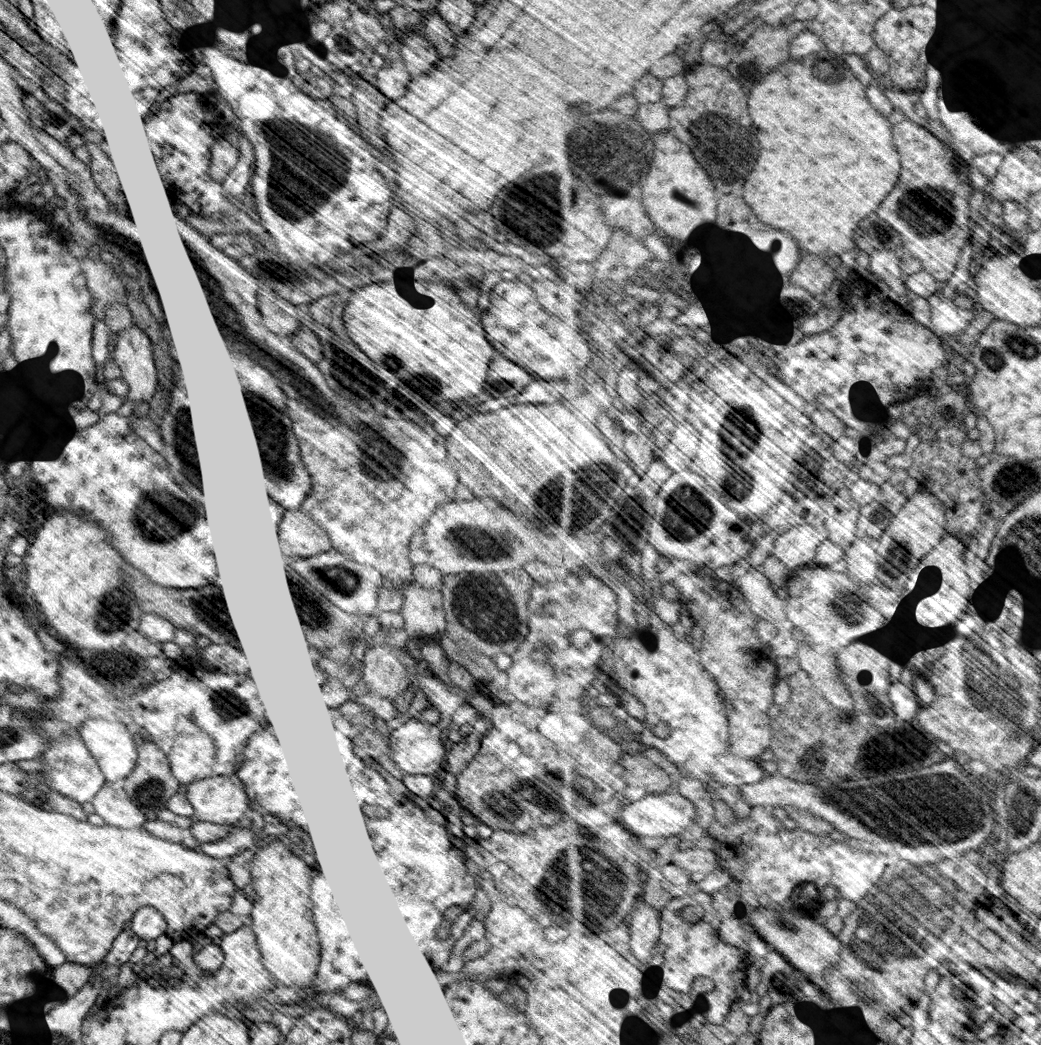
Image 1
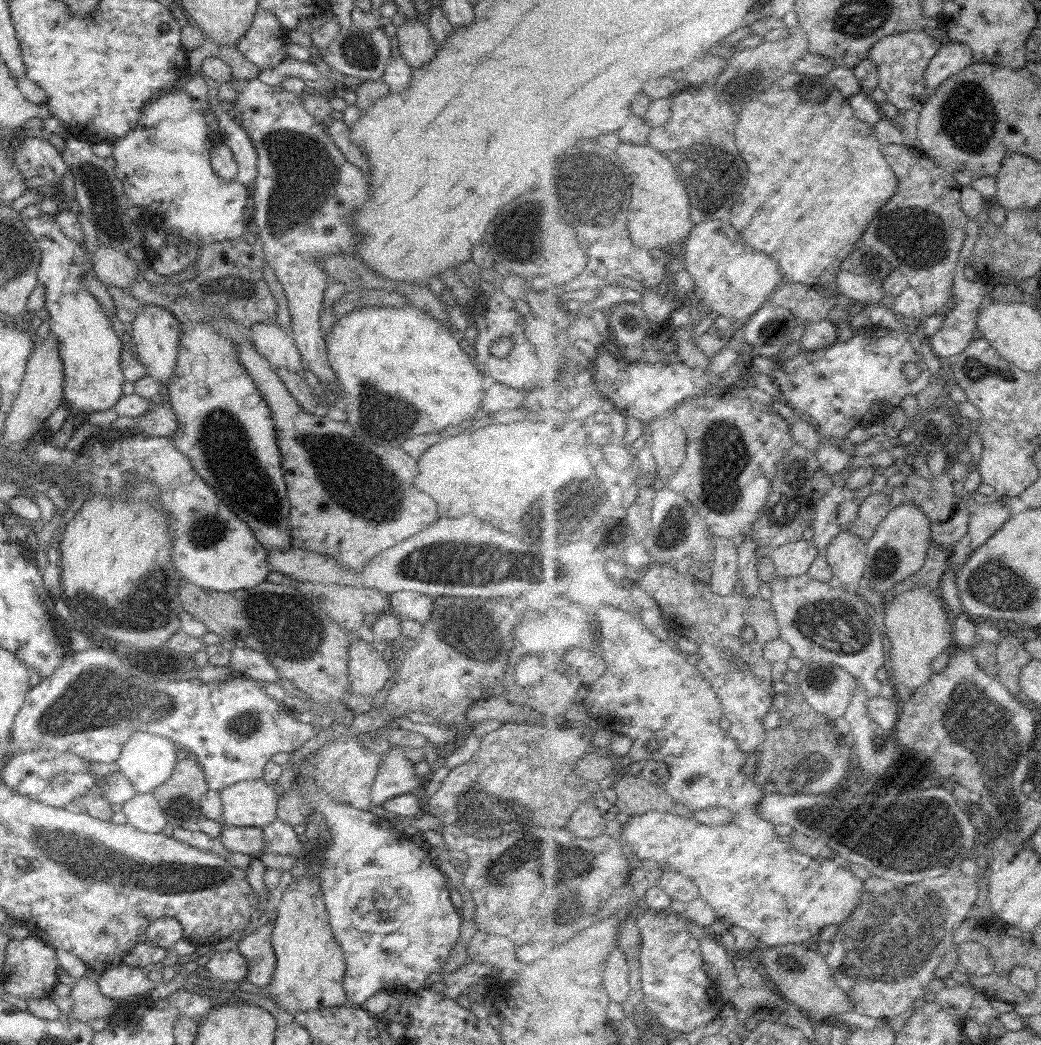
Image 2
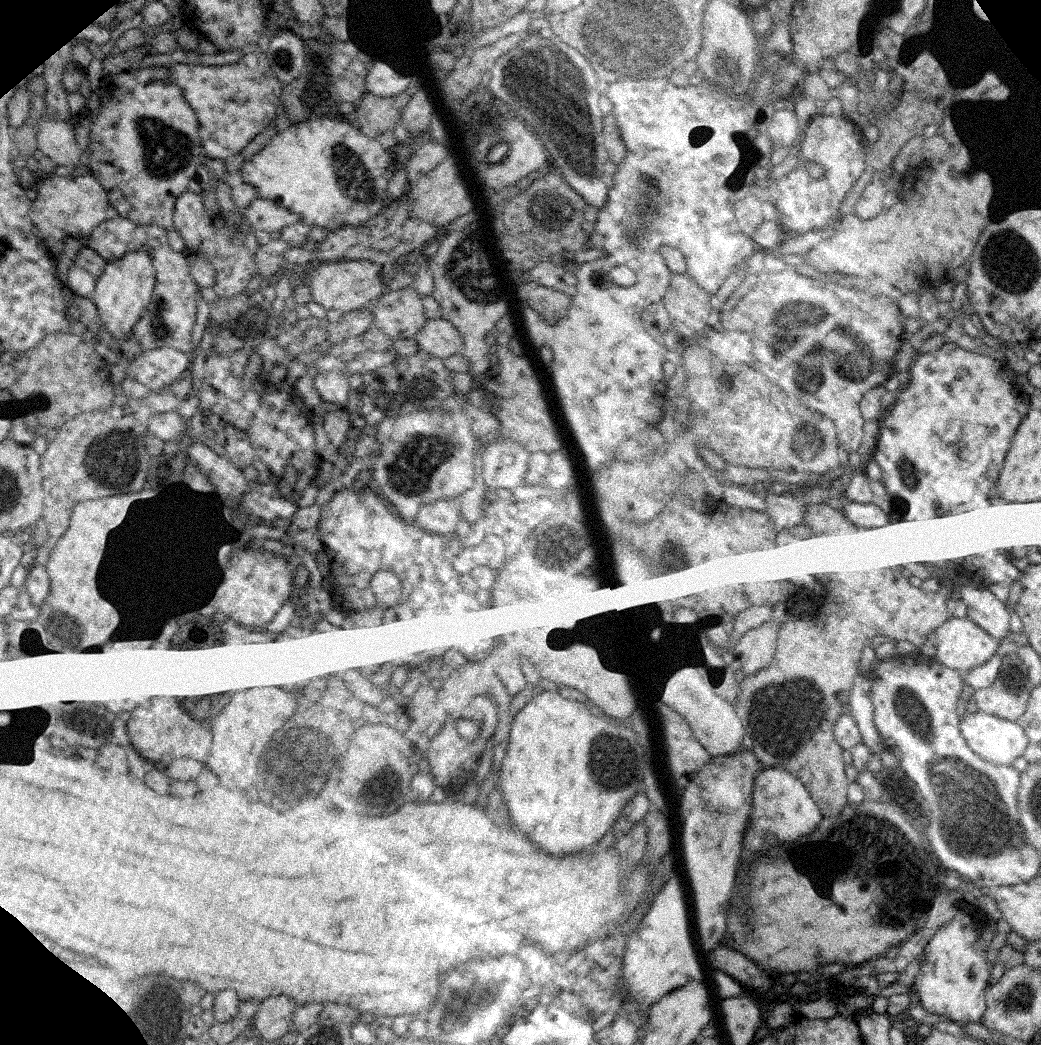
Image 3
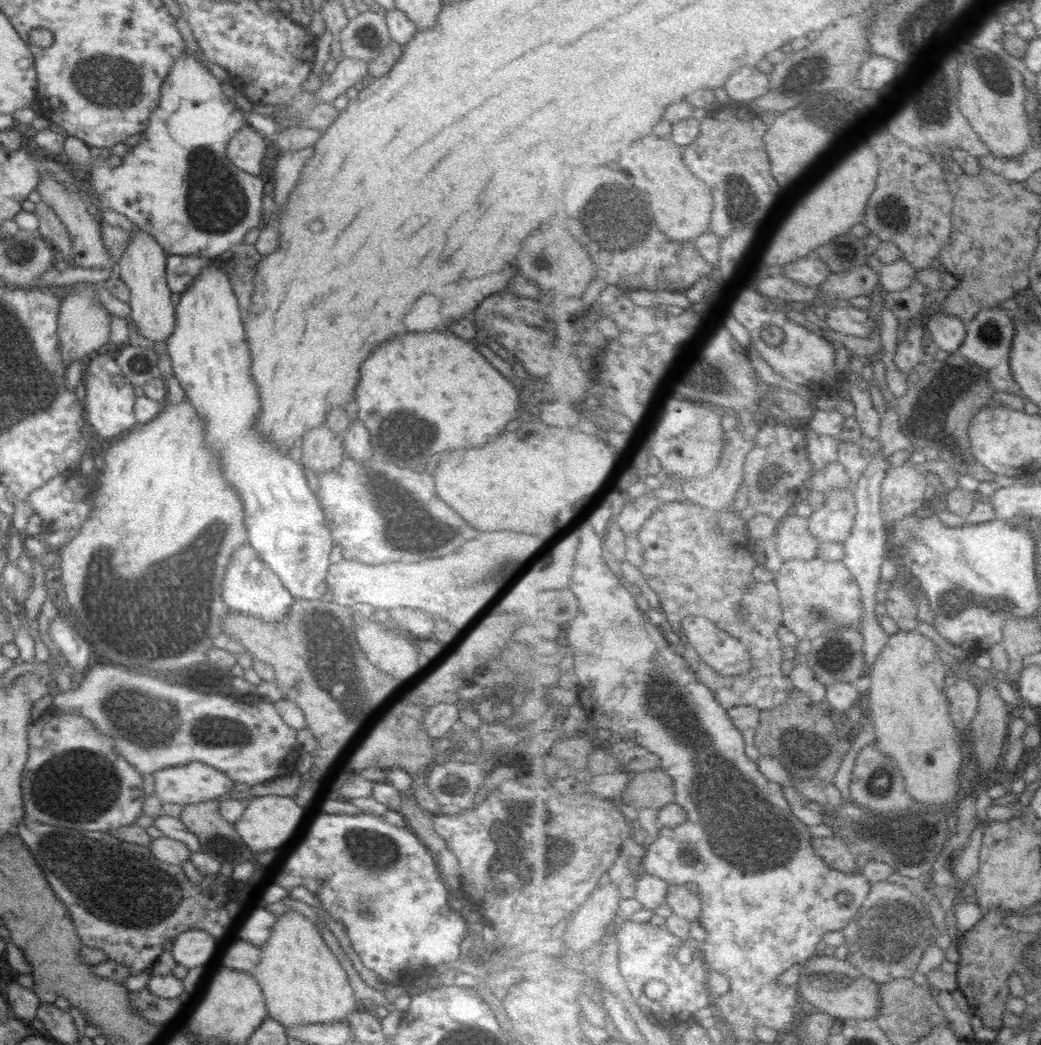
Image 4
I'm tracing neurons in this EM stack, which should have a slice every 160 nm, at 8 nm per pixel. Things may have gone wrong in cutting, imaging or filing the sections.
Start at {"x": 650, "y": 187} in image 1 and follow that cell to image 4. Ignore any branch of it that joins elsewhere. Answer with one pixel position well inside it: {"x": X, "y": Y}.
{"x": 681, "y": 201}

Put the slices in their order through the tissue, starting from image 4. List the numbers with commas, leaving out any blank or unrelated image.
4, 3, 2, 1

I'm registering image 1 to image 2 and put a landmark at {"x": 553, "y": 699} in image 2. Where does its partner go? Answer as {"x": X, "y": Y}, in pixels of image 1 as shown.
{"x": 564, "y": 683}

